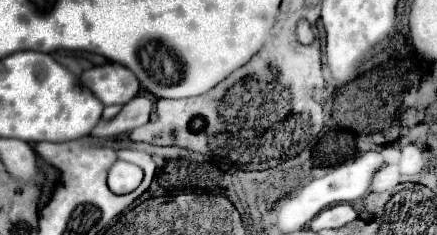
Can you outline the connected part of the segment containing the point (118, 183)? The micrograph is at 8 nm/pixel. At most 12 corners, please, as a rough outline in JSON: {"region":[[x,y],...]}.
{"region":[[115,161],[107,185],[115,195],[135,191],[143,179],[141,167]]}

